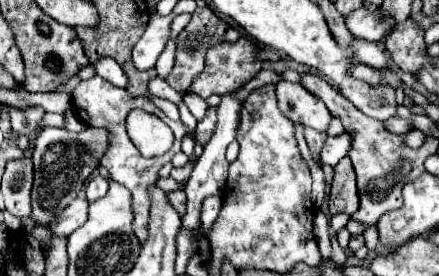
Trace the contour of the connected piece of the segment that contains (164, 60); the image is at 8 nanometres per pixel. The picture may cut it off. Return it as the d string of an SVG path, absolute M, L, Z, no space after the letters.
M172 39L166 45L166 49L162 51L162 55L158 57L158 63L156 63L156 71L158 71L160 79L166 79L168 73L172 71L172 67L174 67L174 51L176 51L176 45L174 45L174 39Z

